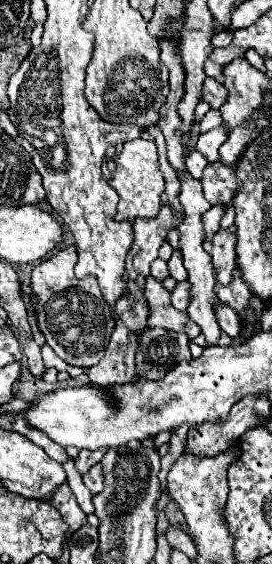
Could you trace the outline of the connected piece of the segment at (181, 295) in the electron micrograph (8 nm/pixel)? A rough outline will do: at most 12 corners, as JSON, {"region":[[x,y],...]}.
{"region":[[187,281],[177,283],[171,301],[177,309],[187,309]]}

